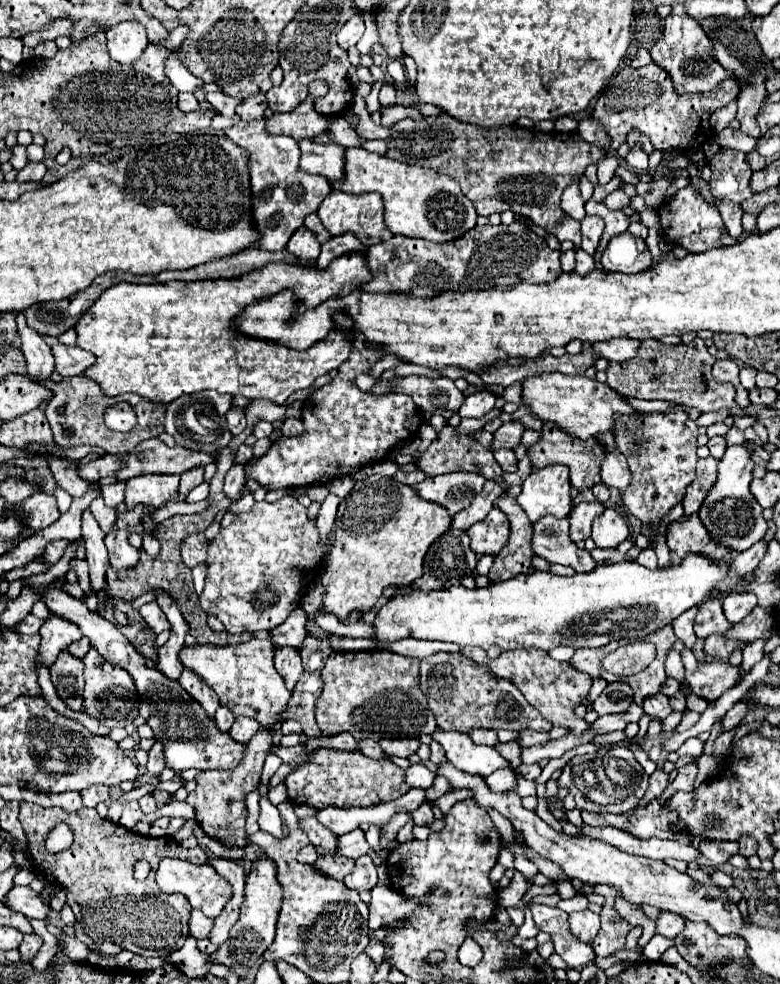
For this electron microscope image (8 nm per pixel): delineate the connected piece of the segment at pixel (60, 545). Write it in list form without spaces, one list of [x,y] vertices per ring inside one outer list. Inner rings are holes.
[[[52,540],[52,542],[46,546],[46,550],[44,550],[44,558],[46,558],[48,562],[52,562],[52,564],[58,562],[58,560],[62,558],[66,546],[68,546],[66,540]]]

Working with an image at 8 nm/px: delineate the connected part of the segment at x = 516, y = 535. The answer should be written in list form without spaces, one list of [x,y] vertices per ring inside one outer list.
[[[500,496],[496,506],[508,514],[510,520],[510,540],[502,548],[502,554],[496,556],[494,566],[490,568],[490,582],[502,582],[508,578],[514,578],[518,574],[530,574],[532,570],[532,556],[534,552],[530,550],[530,530],[532,522],[526,518],[524,510],[514,498]]]

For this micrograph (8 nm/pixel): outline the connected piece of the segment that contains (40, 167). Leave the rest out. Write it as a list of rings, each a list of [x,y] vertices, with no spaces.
[[[38,162],[38,164],[28,164],[24,170],[18,172],[18,182],[30,182],[30,180],[42,180],[46,174],[46,166],[44,162]]]

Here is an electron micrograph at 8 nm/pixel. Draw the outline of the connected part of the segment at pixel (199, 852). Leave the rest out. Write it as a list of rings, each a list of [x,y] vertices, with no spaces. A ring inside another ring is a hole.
[[[32,802],[20,804],[20,822],[30,840],[34,864],[42,868],[50,882],[58,882],[68,890],[68,904],[82,930],[96,942],[112,942],[122,950],[130,950],[140,956],[168,956],[178,950],[188,932],[188,920],[192,906],[184,894],[164,894],[156,890],[156,864],[162,856],[182,858],[194,864],[204,864],[206,854],[202,848],[180,848],[172,836],[148,838],[126,830],[106,818],[100,818],[94,808],[82,808],[80,812],[64,812],[62,808],[42,808]],[[66,822],[74,828],[74,844],[66,852],[50,854],[44,848],[46,834],[54,824]],[[138,860],[150,862],[150,874],[146,880],[134,878],[134,864]]]

